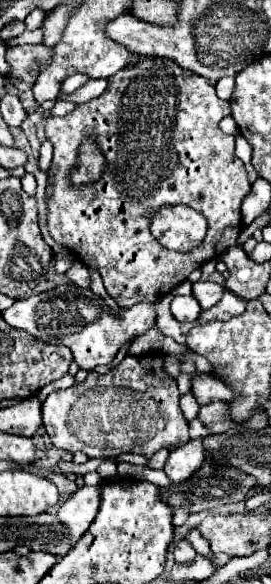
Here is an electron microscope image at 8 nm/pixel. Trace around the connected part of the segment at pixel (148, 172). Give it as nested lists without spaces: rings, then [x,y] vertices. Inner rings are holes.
[[[146,58],[142,64],[124,68],[108,78],[108,88],[102,92],[102,96],[86,104],[78,104],[62,118],[50,116],[46,120],[46,138],[54,146],[52,162],[56,164],[52,182],[54,194],[46,198],[50,208],[48,230],[56,242],[64,244],[76,256],[76,260],[86,266],[94,266],[100,272],[108,294],[120,308],[146,302],[150,296],[154,296],[154,302],[160,300],[180,282],[188,280],[192,270],[200,268],[208,260],[218,260],[236,244],[242,230],[240,204],[250,192],[250,182],[242,160],[234,154],[234,136],[228,136],[218,128],[218,122],[228,114],[230,102],[220,100],[214,84],[210,84],[206,78],[180,68],[172,60]],[[88,134],[96,138],[100,150],[104,152],[106,170],[98,182],[72,188],[68,174],[70,168],[74,168],[78,148]],[[170,204],[186,204],[208,220],[206,238],[192,252],[182,254],[168,250],[150,234],[152,212],[158,206]]]

